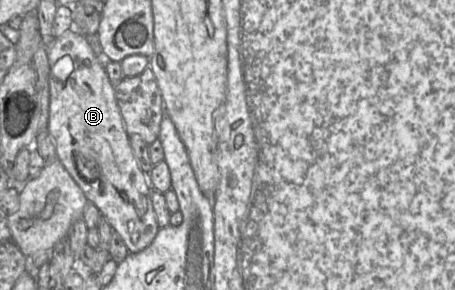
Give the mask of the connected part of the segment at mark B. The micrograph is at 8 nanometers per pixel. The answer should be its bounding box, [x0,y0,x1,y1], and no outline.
[48,29,160,253]

